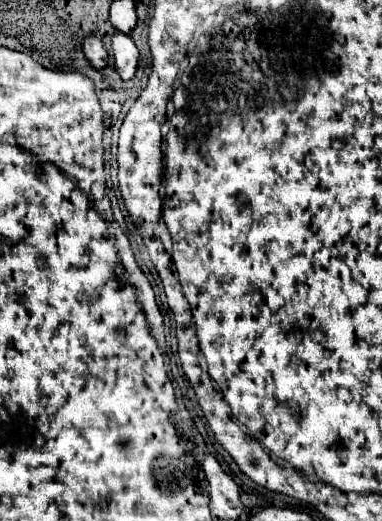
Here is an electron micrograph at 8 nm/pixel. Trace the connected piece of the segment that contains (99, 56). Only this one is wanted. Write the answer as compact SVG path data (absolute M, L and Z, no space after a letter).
M89 35L85 41L83 41L83 53L85 57L89 59L89 63L101 71L105 67L105 61L107 61L107 51L101 43L101 39L97 39L97 35Z

